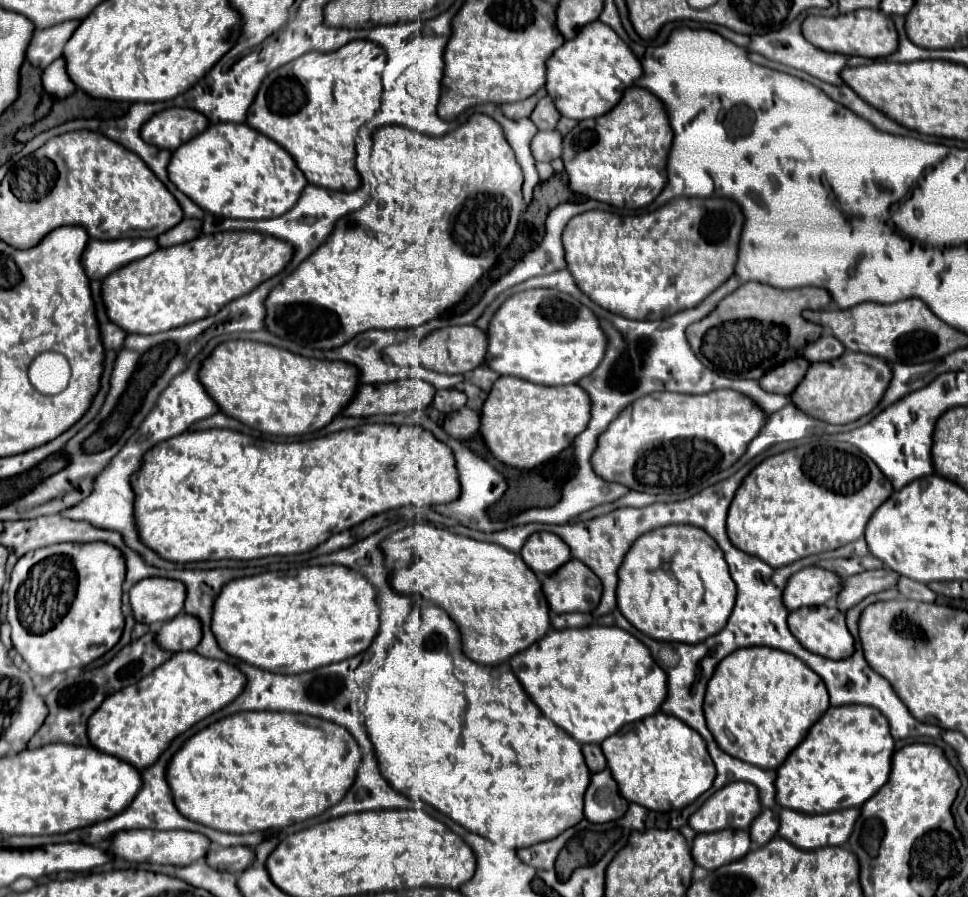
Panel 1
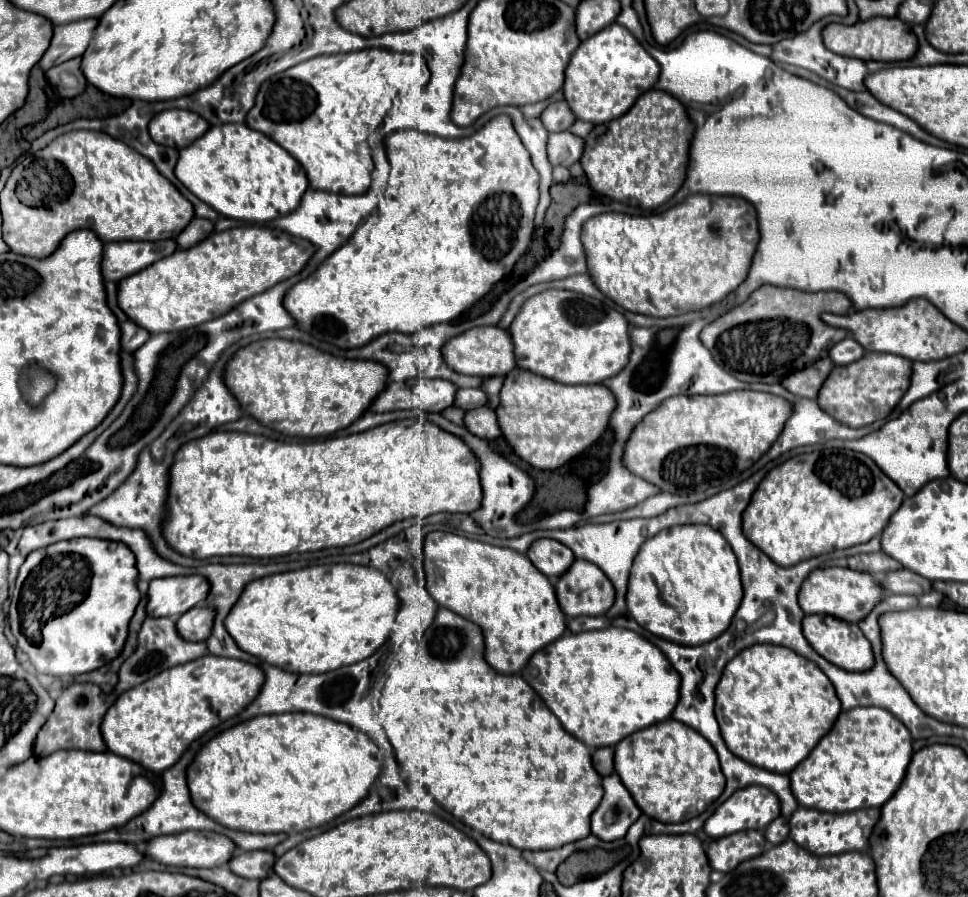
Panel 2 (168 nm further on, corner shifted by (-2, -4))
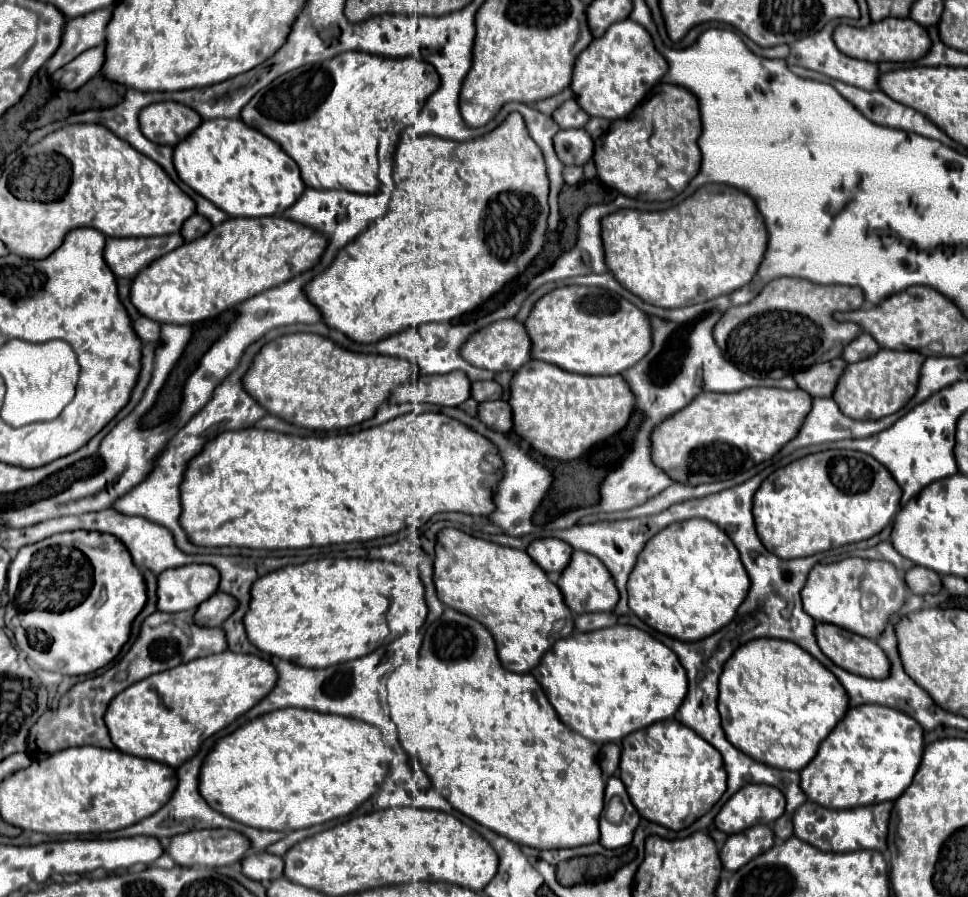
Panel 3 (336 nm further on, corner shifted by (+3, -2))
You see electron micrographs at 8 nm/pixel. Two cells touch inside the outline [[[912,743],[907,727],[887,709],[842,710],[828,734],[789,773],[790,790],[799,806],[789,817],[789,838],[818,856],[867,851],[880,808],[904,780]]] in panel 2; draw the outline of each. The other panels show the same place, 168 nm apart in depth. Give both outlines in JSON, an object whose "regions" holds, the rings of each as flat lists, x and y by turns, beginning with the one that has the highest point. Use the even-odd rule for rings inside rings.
{"regions":[[[870,706,842,710,828,734,789,773,792,796,798,806,827,813,881,808,904,780,912,743,907,727,887,709]],[[799,806,789,817,789,838,809,853,818,856,867,851,870,834,879,818,880,808,865,807,836,814]]]}

